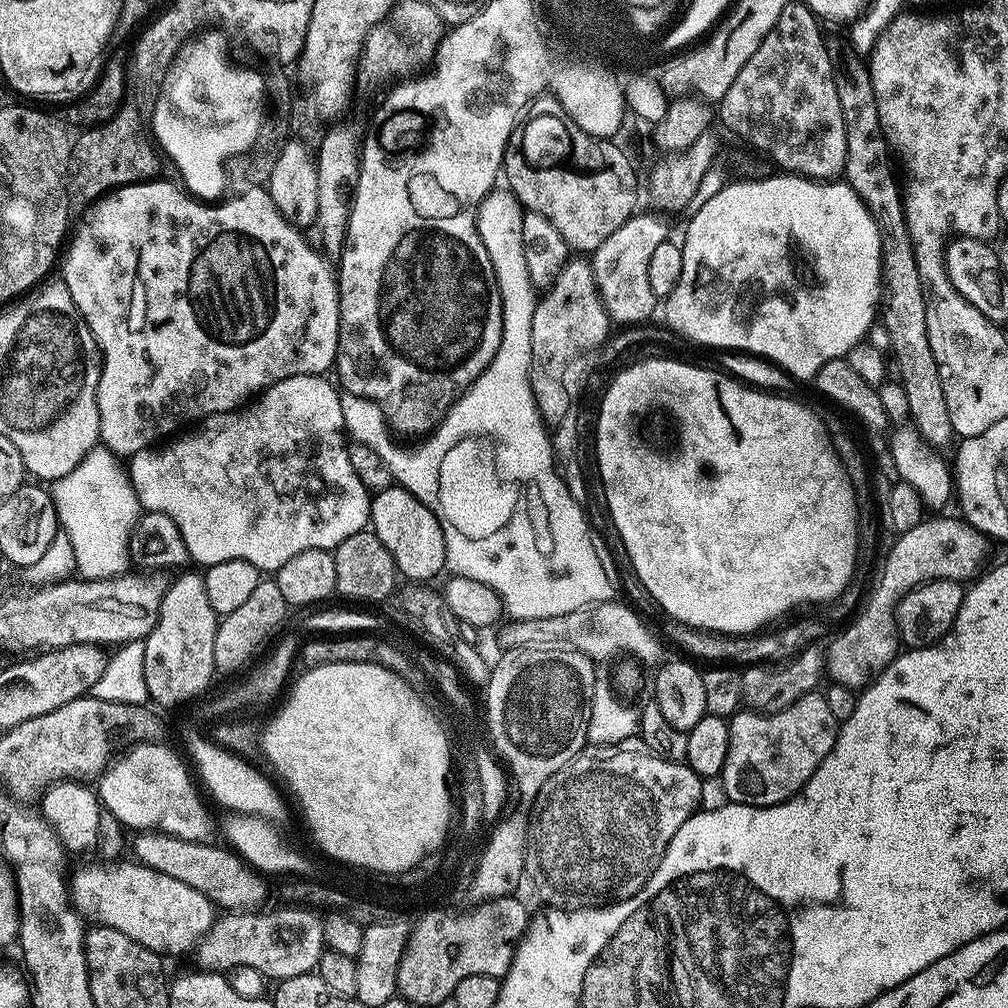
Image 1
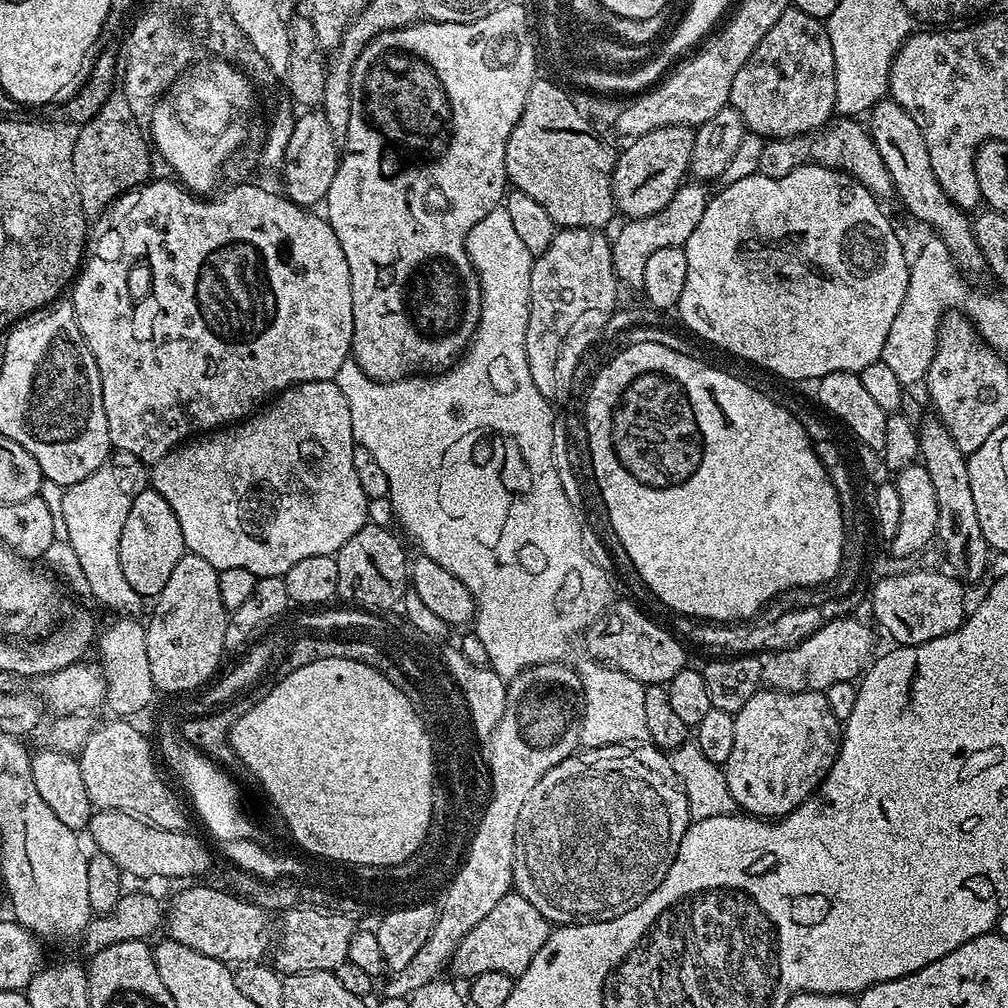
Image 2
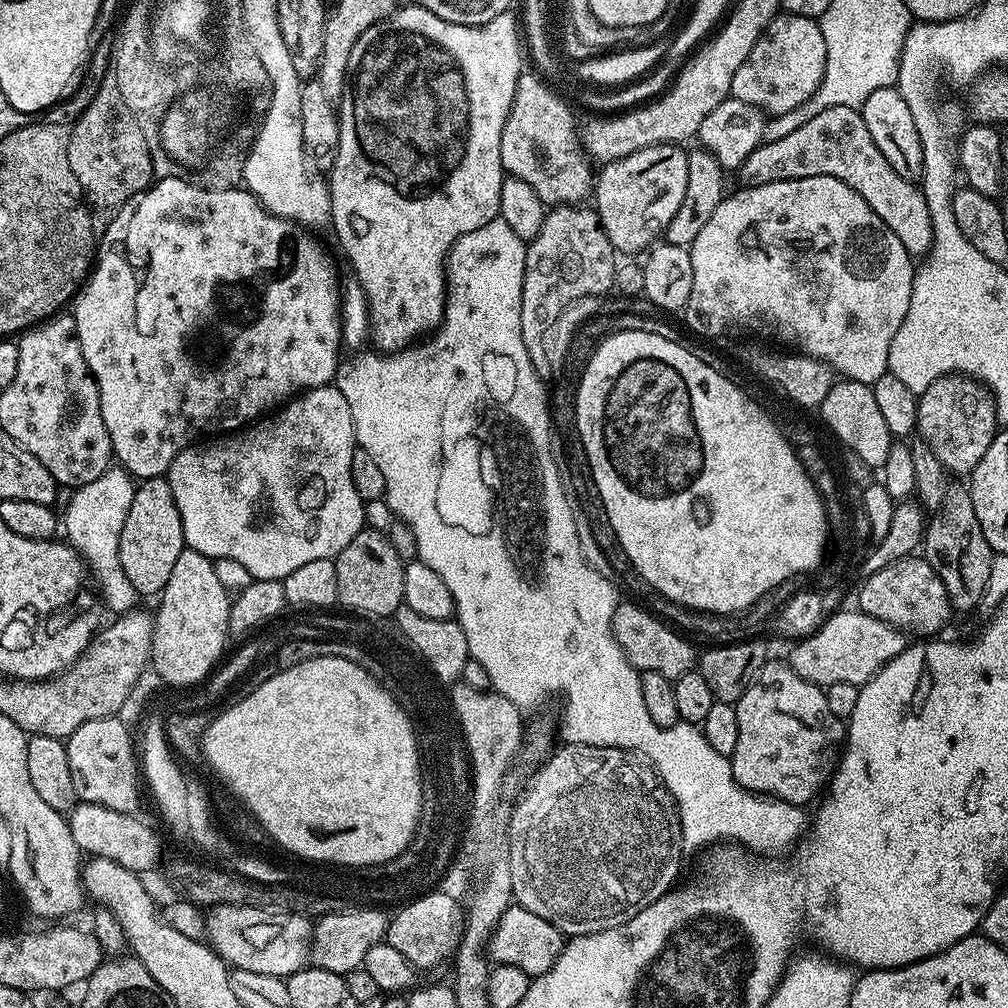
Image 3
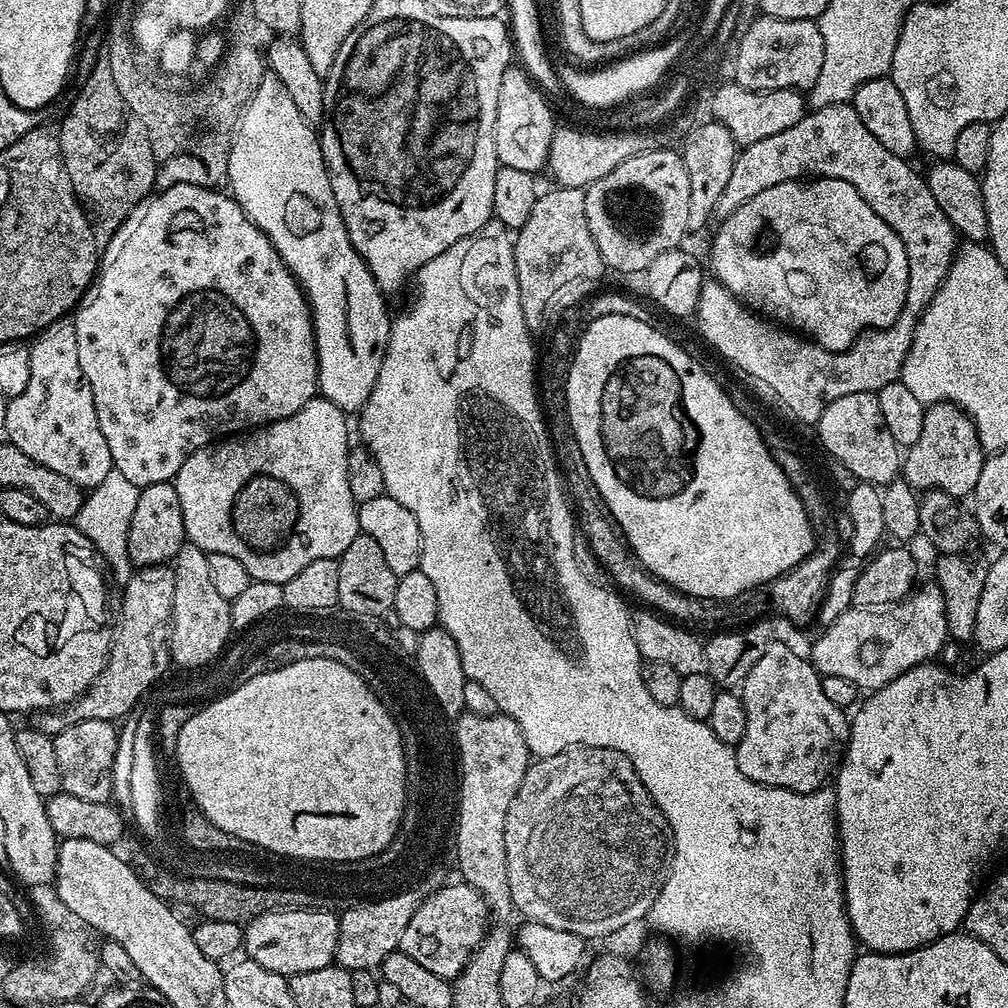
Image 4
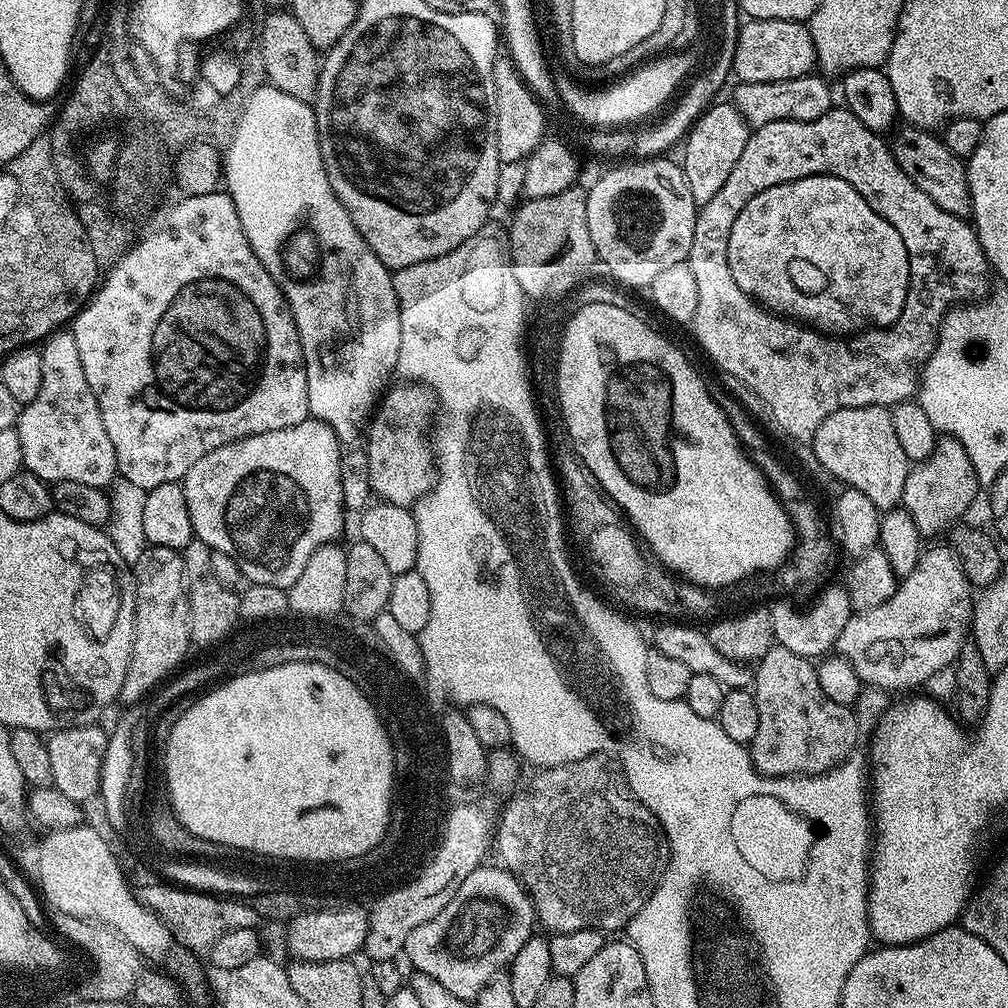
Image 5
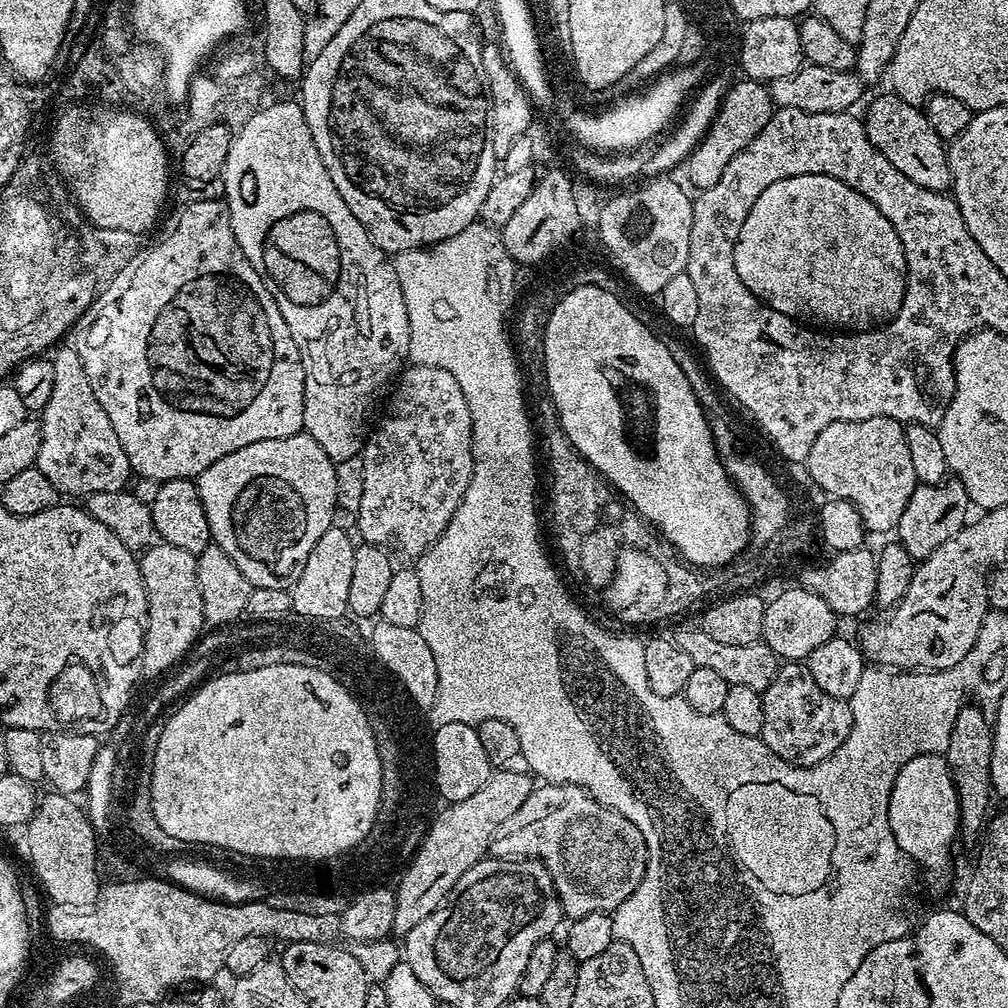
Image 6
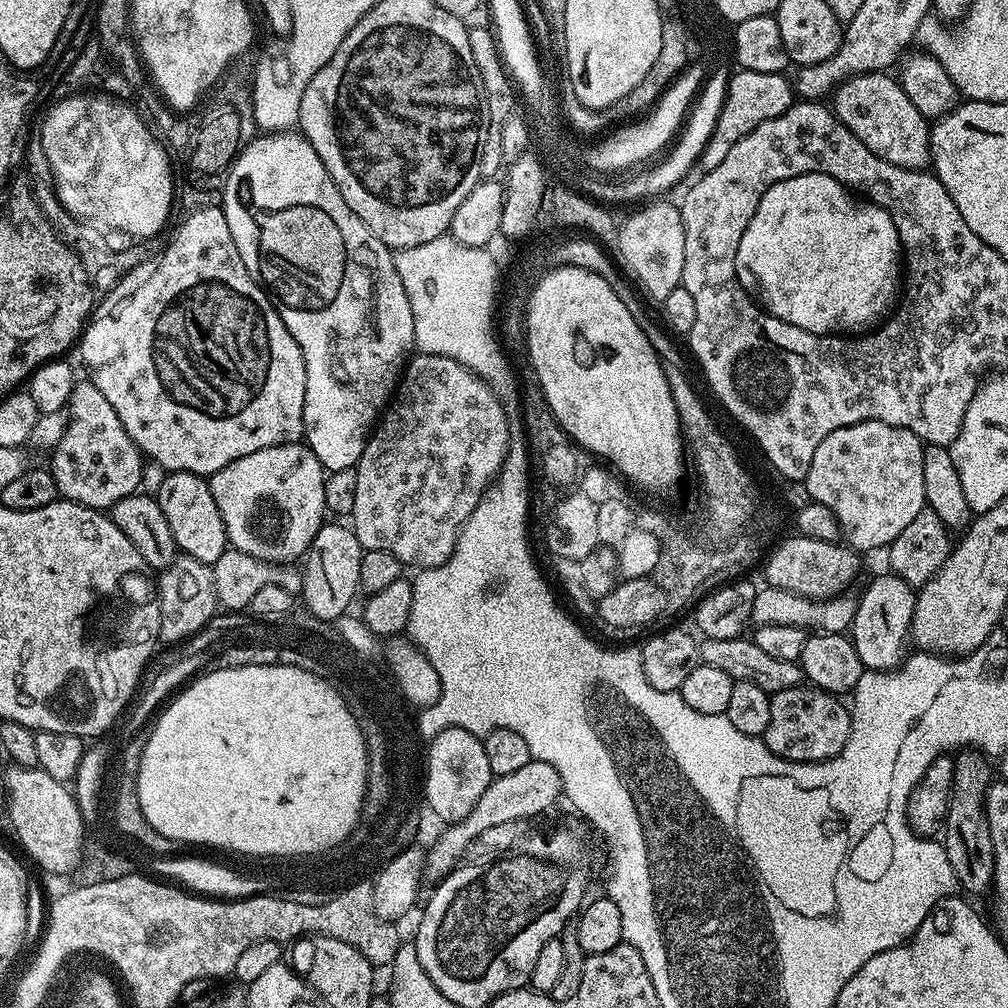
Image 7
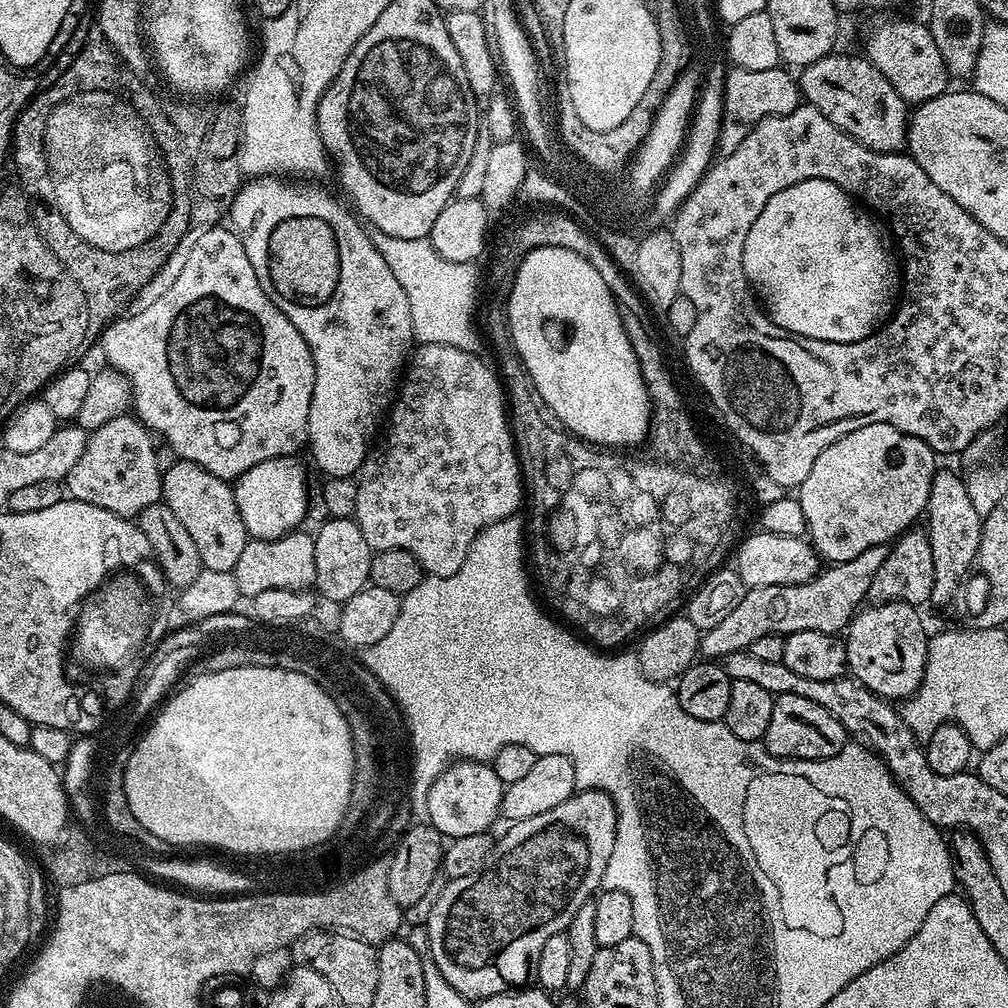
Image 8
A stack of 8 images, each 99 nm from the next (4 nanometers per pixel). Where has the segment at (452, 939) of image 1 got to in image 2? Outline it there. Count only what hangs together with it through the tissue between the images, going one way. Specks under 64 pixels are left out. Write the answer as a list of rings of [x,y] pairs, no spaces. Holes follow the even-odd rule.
[[[514,890],[462,938],[462,942],[454,951],[450,961],[451,971],[456,971],[463,978],[471,978],[478,974],[490,974],[491,972],[501,972],[510,977],[521,976],[530,966],[532,955],[537,952],[542,944],[546,942],[550,925],[546,918],[526,898],[522,898]]]

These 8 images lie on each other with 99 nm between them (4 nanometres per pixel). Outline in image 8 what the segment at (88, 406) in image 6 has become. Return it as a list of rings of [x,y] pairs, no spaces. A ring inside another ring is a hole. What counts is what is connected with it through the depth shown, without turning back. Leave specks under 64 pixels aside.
[[[123,414],[110,418],[90,432],[78,462],[74,462],[68,471],[67,495],[125,518],[135,518],[146,506],[161,503],[162,472],[155,461],[157,445],[152,444],[152,440],[153,433],[135,415]]]

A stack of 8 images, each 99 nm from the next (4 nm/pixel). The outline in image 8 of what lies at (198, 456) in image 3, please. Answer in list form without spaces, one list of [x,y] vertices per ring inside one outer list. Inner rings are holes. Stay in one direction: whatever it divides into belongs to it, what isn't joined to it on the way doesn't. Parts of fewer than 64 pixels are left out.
[[[279,456],[250,466],[246,474],[236,477],[234,493],[249,537],[258,540],[276,540],[299,529],[310,505],[308,476],[304,473],[303,462],[296,456]]]

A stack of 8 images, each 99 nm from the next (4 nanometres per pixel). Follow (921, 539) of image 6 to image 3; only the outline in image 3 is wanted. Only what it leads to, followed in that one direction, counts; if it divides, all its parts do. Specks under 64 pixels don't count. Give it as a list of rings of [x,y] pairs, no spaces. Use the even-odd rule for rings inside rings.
[[[943,376],[930,384],[925,392],[918,396],[918,434],[929,443],[935,458],[941,463],[945,472],[956,478],[967,477],[982,462],[982,454],[990,450],[990,442],[996,437],[998,421],[996,419],[996,403],[988,387],[970,376]]]

